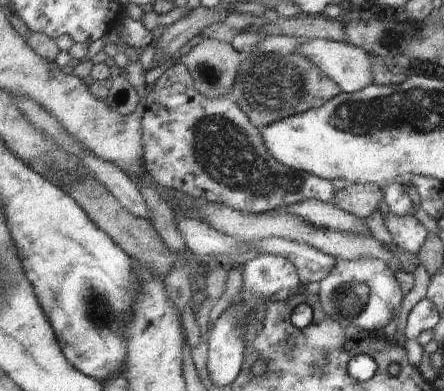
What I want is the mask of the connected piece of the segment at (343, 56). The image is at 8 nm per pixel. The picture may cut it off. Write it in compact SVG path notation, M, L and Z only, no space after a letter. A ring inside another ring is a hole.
M301 38L301 44L295 46L293 54L311 60L327 78L339 86L341 94L355 94L373 82L369 54L353 44L323 38Z

